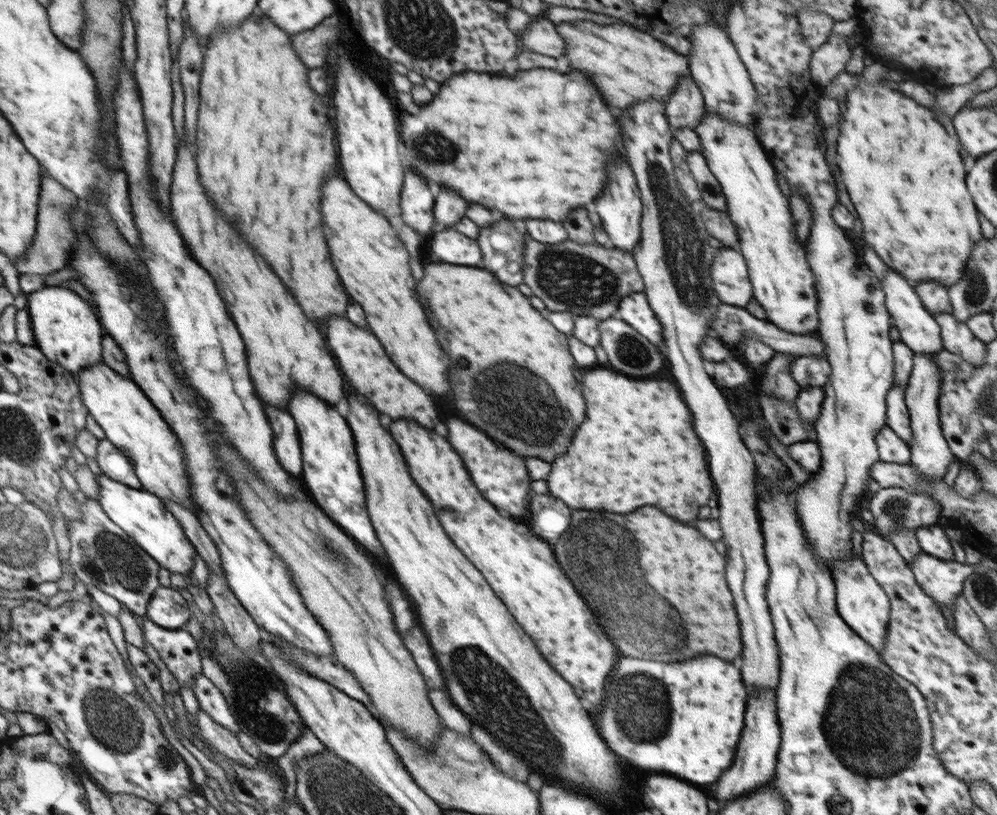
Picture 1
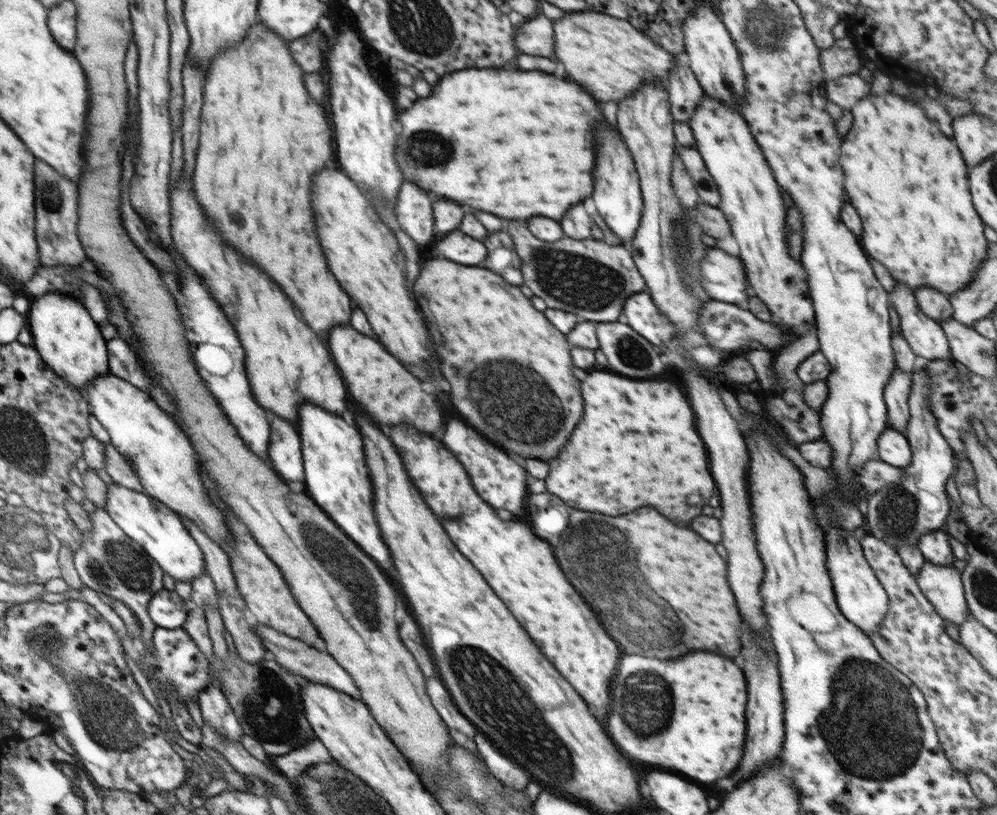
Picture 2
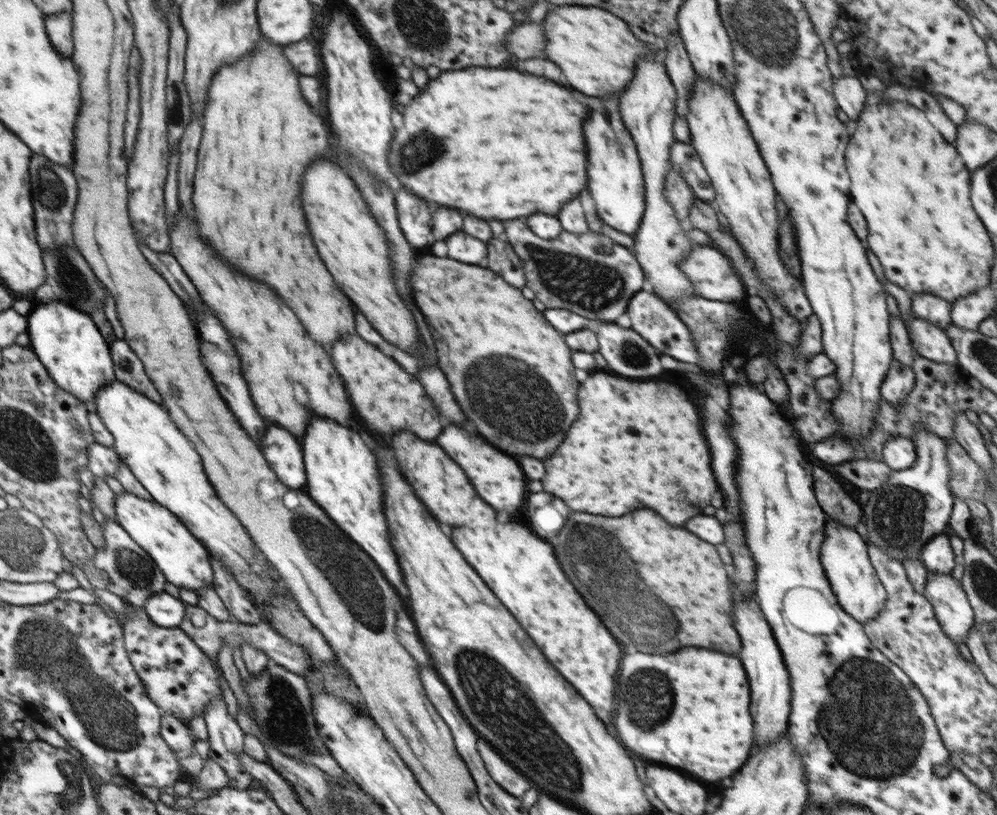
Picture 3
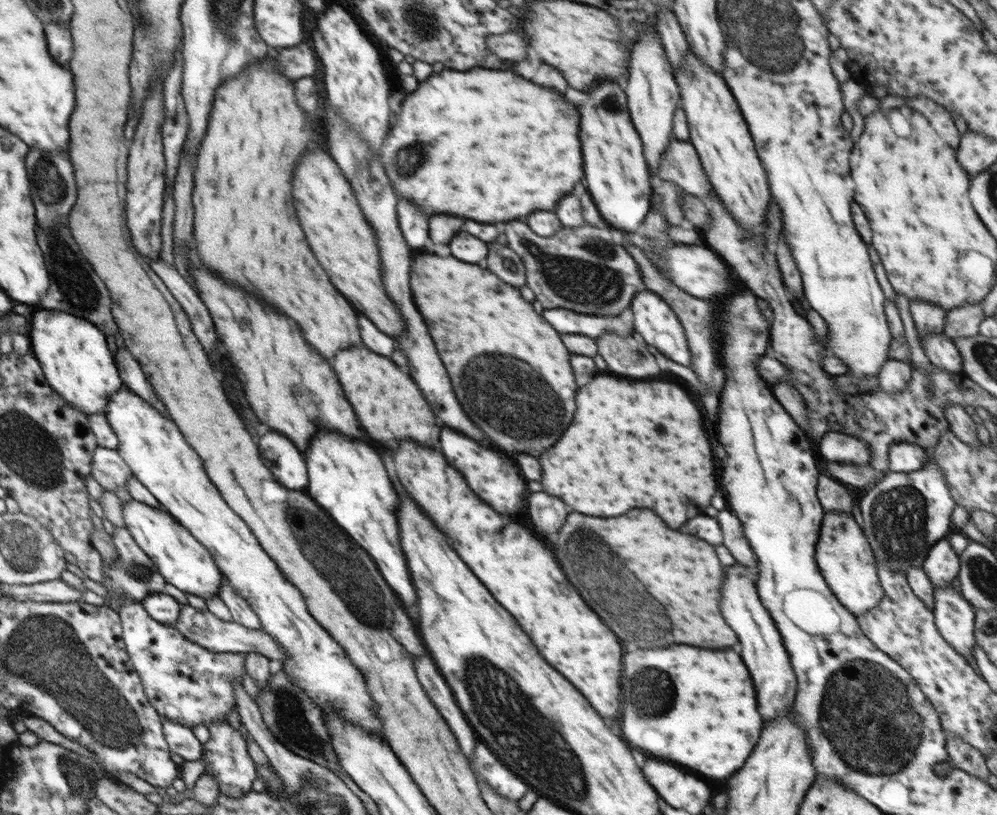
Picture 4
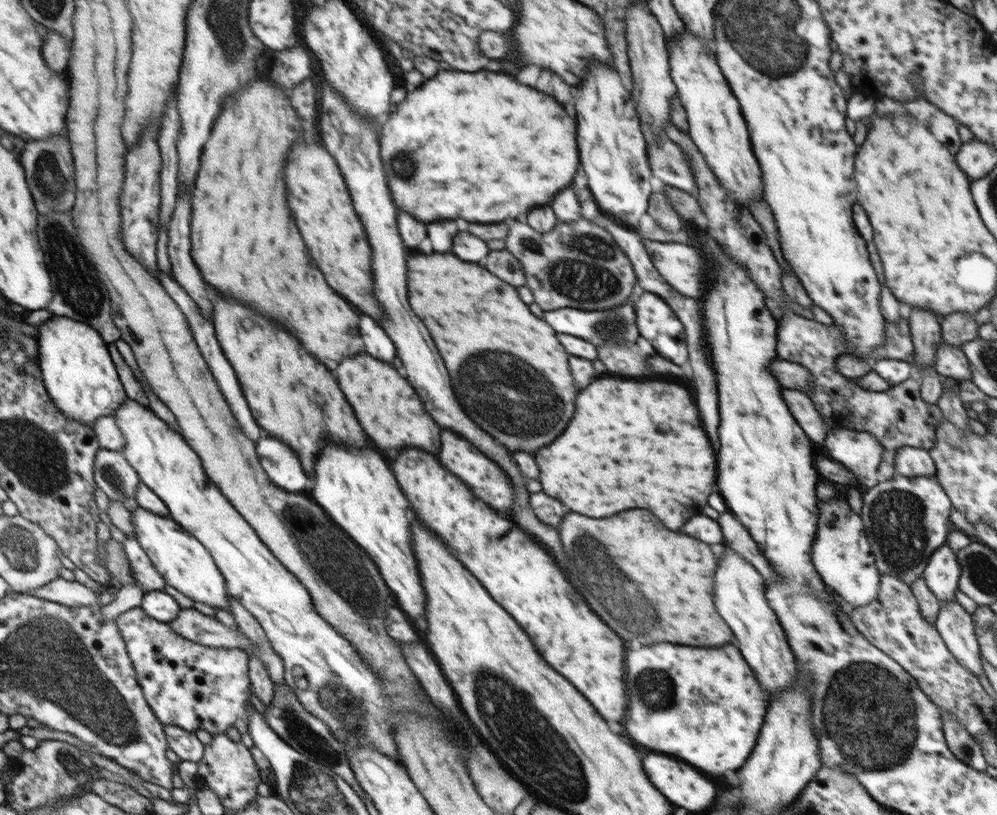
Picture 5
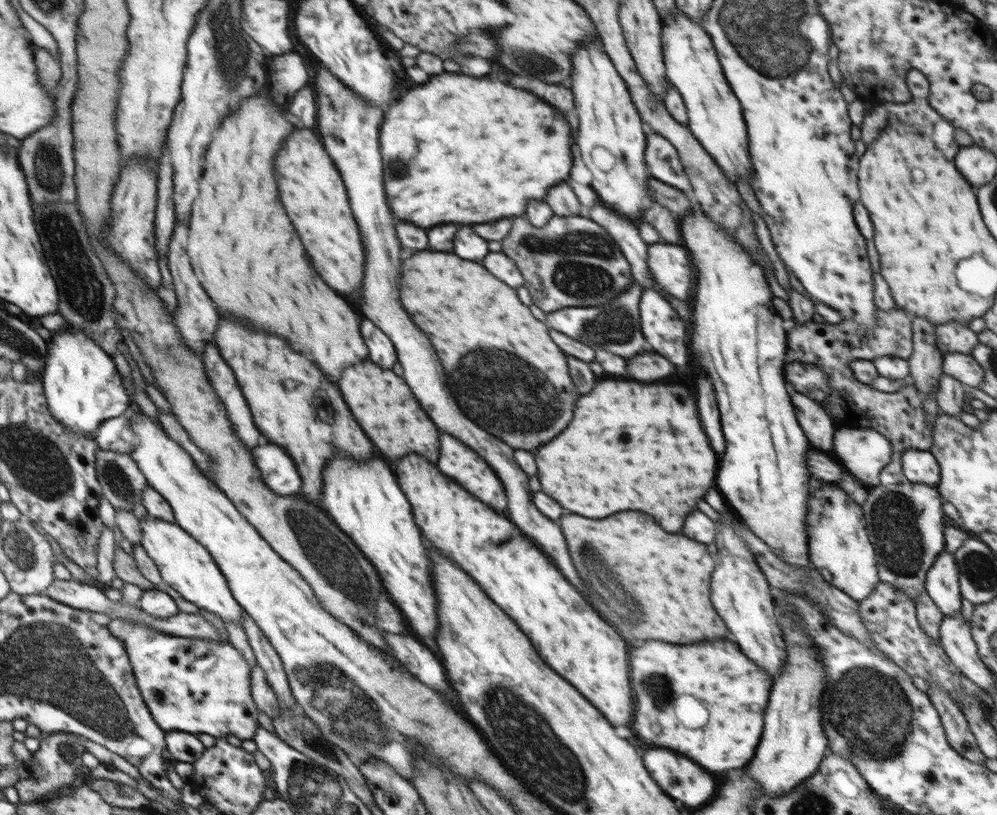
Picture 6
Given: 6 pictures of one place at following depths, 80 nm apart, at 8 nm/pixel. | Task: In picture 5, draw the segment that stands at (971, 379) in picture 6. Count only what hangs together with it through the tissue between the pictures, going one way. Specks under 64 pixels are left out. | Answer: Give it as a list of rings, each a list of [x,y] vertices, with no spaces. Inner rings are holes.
[[[943,340],[937,346],[935,369],[942,377],[971,380],[972,376],[970,361],[962,348]]]

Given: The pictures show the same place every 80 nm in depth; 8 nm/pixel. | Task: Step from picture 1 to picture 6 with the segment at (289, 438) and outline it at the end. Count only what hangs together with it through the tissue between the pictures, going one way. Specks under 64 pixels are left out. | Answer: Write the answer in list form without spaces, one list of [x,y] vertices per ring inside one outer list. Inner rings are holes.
[[[268,441],[267,445],[258,445],[251,450],[254,465],[268,489],[276,495],[296,496],[302,488],[302,477],[294,462],[282,446]]]

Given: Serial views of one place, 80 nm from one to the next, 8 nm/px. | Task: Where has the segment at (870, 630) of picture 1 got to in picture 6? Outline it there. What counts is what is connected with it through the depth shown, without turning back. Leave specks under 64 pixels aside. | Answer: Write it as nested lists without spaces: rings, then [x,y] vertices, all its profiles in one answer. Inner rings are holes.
[[[825,483],[808,498],[809,559],[826,582],[862,602],[881,581],[876,552],[866,530],[862,505],[856,504],[839,484]]]

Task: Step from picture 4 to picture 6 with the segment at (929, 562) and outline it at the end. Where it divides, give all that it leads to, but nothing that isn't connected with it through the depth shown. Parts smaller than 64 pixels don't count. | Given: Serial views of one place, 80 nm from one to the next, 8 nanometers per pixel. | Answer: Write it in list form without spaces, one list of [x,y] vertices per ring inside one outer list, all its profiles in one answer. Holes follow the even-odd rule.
[[[945,551],[938,555],[932,568],[927,572],[925,587],[943,617],[952,617],[961,612],[959,567],[952,553]]]

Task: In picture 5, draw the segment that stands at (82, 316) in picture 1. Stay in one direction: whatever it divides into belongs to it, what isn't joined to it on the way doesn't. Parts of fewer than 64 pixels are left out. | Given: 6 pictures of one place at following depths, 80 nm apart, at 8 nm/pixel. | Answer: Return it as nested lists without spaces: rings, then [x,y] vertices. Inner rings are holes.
[[[53,315],[50,321],[40,325],[40,335],[36,338],[39,342],[36,363],[41,368],[47,393],[62,414],[92,426],[97,418],[114,415],[119,410],[127,396],[108,345],[97,330],[71,318]]]

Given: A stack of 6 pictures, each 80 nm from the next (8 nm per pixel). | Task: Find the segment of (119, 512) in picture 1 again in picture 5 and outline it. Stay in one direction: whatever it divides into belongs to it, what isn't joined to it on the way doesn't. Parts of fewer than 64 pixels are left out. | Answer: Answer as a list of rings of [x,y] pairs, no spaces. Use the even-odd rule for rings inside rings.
[[[140,506],[130,513],[130,518],[137,542],[164,577],[167,585],[173,586],[192,601],[208,605],[214,610],[230,610],[225,578],[208,550],[195,537],[171,518],[160,517]]]

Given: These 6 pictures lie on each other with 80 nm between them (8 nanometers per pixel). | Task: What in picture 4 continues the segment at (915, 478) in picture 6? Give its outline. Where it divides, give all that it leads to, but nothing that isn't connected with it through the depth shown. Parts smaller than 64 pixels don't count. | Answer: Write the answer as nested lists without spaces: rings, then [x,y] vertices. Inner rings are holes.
[[[900,442],[890,447],[888,468],[896,473],[910,473],[922,469],[927,460],[927,452],[921,446]]]

